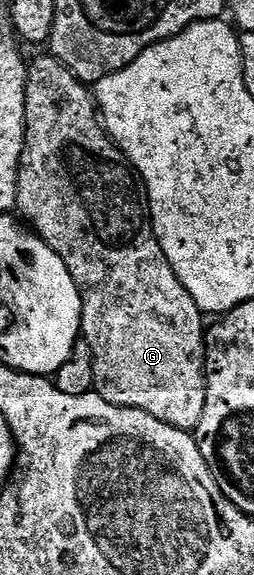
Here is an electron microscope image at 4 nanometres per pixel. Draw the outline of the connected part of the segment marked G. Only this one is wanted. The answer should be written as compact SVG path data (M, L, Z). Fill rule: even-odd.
M51 54L40 56L36 61L27 65L28 81L26 82L26 134L24 135L24 149L20 159L20 169L16 177L16 208L19 215L30 225L40 239L45 240L66 262L66 270L70 270L70 278L80 288L82 298L82 322L80 331L83 343L90 346L92 361L94 362L94 391L106 402L117 404L123 408L142 410L162 422L166 422L175 428L194 430L202 418L202 410L206 406L206 390L208 389L208 377L204 374L204 333L206 331L205 313L190 298L190 294L178 282L158 238L152 231L152 214L148 211L148 197L146 189L127 156L121 152L115 140L108 135L101 117L98 115L98 105L90 91L89 85L83 84L73 72L61 60L57 60Z

